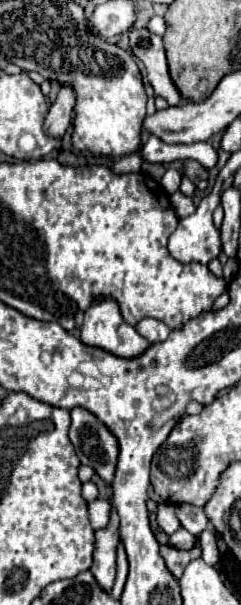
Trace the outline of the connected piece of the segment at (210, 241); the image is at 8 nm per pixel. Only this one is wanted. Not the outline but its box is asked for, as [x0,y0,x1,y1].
[169,181,221,263]

